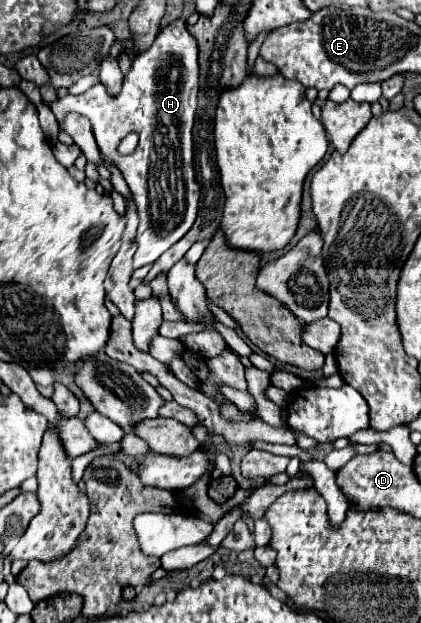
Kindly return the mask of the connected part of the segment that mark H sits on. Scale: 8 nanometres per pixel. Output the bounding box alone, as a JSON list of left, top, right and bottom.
[47,20,199,268]

